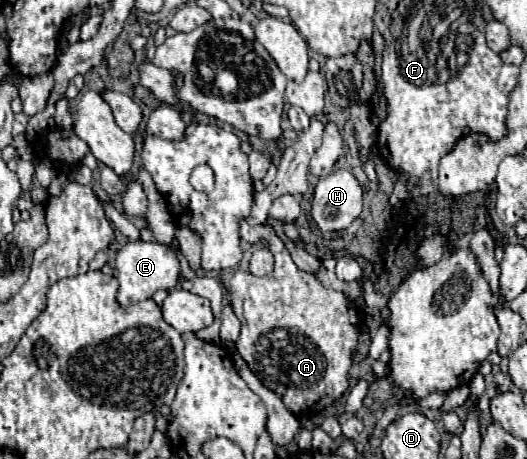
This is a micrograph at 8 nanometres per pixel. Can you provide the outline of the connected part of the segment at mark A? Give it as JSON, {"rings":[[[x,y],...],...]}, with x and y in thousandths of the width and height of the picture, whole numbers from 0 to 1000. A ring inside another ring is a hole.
{"rings":[[[465,479],[455,488],[455,516],[474,532],[499,523],[510,527],[510,545],[522,562],[514,601],[480,601],[476,593],[446,593],[438,606],[438,667],[457,702],[457,732],[446,745],[450,767],[484,810],[484,819],[518,854],[526,854],[537,880],[556,902],[594,902],[624,889],[662,845],[662,802],[681,732],[681,697],[662,680],[666,662],[651,636],[617,627],[594,597],[567,588],[537,527],[518,510],[514,492],[472,492]]]}

